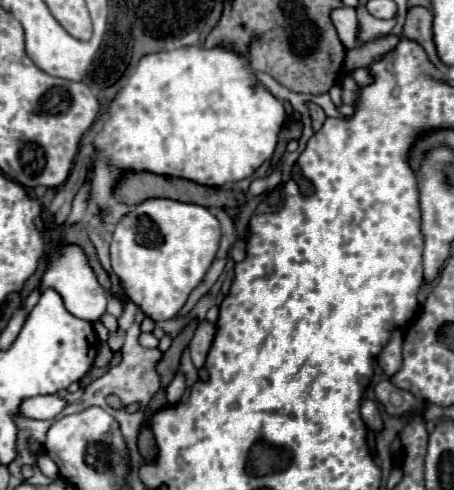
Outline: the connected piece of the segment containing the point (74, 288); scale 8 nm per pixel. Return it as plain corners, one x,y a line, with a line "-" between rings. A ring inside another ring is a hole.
50,246
50,266
42,278
42,290
46,288
56,288
64,300
64,306
68,312
72,312
74,316
88,320
88,322
96,322
102,318
102,314
106,312
106,292
102,290
102,286
98,284
86,254
82,252
80,246
64,246
64,248
56,248

